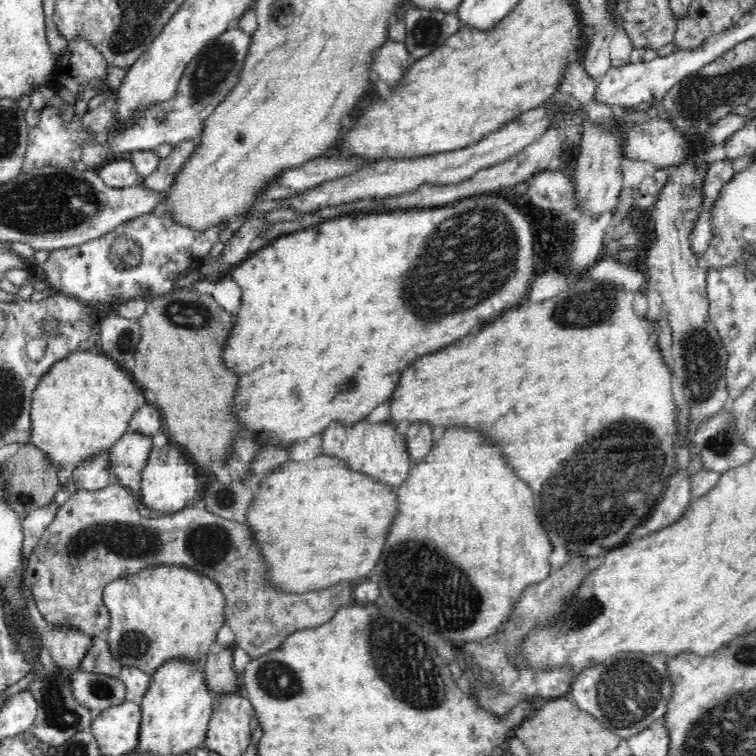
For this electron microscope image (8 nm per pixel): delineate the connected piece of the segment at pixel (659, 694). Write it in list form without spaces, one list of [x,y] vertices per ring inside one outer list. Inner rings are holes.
[[[622,651],[606,657],[598,666],[584,668],[574,679],[569,697],[580,709],[590,711],[610,731],[627,739],[651,722],[666,716],[674,696],[674,679],[668,662],[672,656],[660,653]]]

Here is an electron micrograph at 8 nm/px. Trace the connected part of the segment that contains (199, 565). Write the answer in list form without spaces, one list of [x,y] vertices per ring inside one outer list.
[[[117,481],[98,490],[78,486],[74,494],[56,514],[57,518],[41,536],[26,562],[26,583],[35,598],[35,603],[48,626],[72,625],[80,631],[96,637],[105,634],[110,624],[110,613],[104,604],[103,590],[114,579],[137,573],[147,566],[160,563],[186,565],[218,582],[226,597],[225,620],[235,634],[235,644],[240,645],[253,659],[268,654],[282,646],[290,634],[300,630],[312,630],[330,622],[342,606],[354,605],[354,588],[350,582],[334,583],[322,590],[294,593],[282,591],[270,581],[270,565],[264,559],[254,533],[248,526],[221,518],[208,509],[199,512],[193,507],[178,512],[166,513],[153,519],[138,512],[136,500],[130,487]]]

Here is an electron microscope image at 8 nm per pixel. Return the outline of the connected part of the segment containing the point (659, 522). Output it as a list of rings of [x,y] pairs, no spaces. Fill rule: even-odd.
[[[679,470],[669,478],[660,502],[646,518],[646,535],[658,533],[660,530],[675,524],[682,518],[689,502],[693,499],[690,488],[690,471]]]

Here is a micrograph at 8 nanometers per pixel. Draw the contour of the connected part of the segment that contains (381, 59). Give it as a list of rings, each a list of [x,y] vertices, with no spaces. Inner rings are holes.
[[[386,36],[382,46],[372,53],[369,64],[370,73],[374,78],[381,78],[392,89],[403,77],[405,70],[411,65],[407,47],[401,40],[392,40]]]

